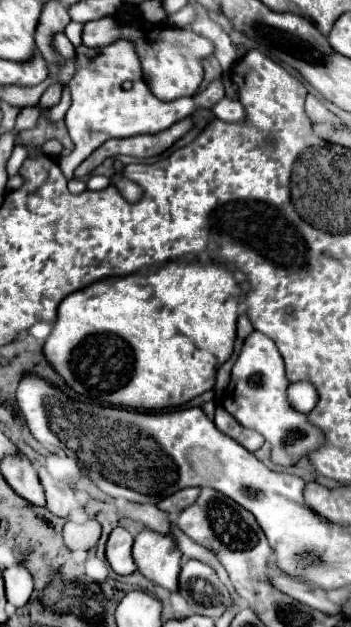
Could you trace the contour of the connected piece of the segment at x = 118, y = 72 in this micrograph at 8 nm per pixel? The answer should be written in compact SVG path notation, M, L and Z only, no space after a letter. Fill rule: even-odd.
M122 39L122 41L112 43L110 47L88 48L81 44L75 48L76 74L68 84L71 90L72 107L66 113L65 124L68 127L68 133L72 135L76 149L70 155L58 159L68 179L74 177L72 171L76 169L76 165L82 163L104 141L114 139L114 137L158 133L162 129L168 129L172 123L188 117L192 111L200 107L210 109L225 95L224 85L218 79L218 81L212 81L206 87L206 91L202 91L200 95L194 95L192 99L182 97L170 103L156 99L150 93L150 87L146 85L146 81L142 79L142 65L138 61L138 53L128 51L130 43L132 41ZM118 51L124 51L124 53L118 53ZM126 79L134 81L134 87L130 91L122 89L122 81Z

